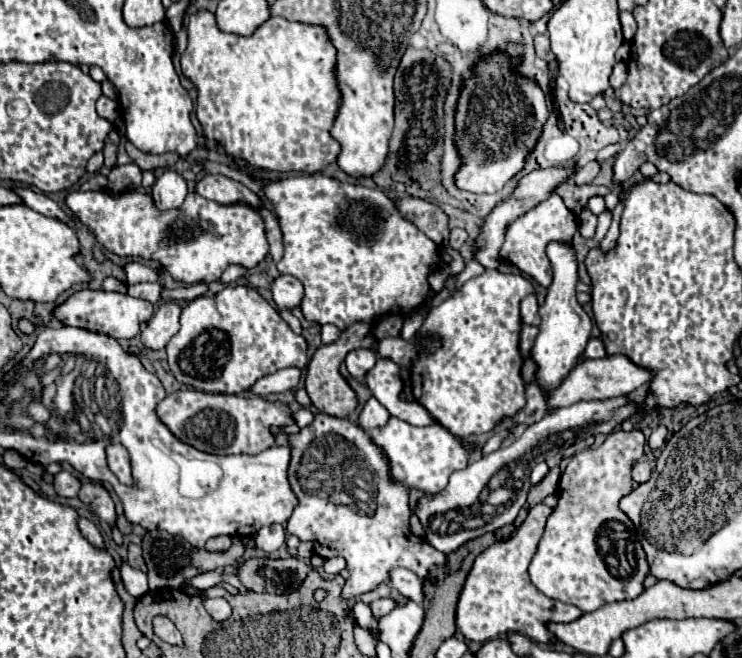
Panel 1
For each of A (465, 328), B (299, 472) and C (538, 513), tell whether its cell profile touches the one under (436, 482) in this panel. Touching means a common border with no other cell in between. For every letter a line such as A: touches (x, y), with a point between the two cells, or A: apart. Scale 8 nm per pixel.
A: touches (448, 430)
B: touches (387, 462)
C: apart

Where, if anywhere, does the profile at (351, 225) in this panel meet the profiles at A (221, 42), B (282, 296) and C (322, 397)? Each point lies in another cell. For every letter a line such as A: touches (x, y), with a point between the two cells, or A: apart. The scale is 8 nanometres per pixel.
A: touches (307, 173)
B: touches (299, 282)
C: touches (362, 320)

